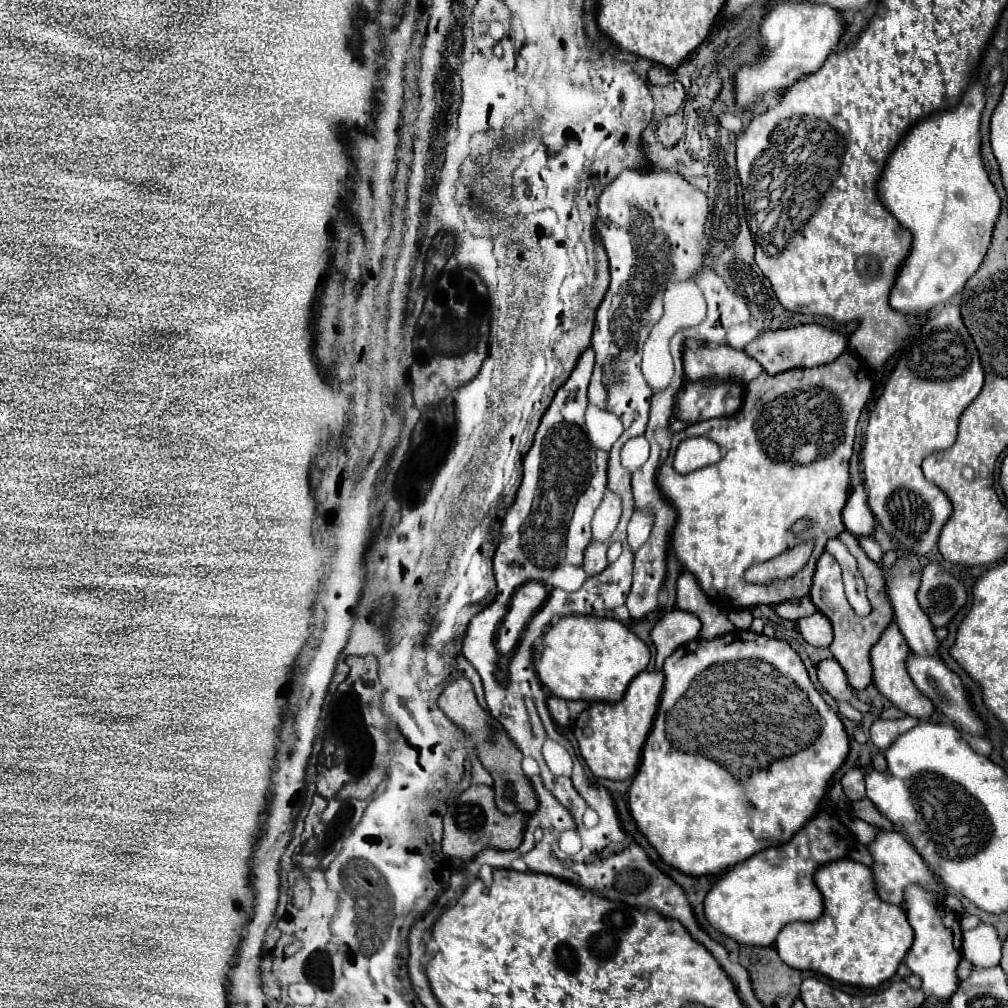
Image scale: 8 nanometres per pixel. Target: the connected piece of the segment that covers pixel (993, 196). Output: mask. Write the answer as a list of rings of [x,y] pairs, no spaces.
[[[973,77],[971,85],[963,93],[957,107],[941,113],[933,113],[931,117],[919,121],[897,145],[891,153],[885,171],[879,179],[879,197],[883,205],[897,217],[897,221],[913,233],[913,247],[909,257],[905,259],[895,287],[889,295],[889,305],[901,313],[927,313],[929,309],[945,303],[953,295],[957,295],[967,279],[979,269],[987,247],[991,243],[993,225],[1001,211],[1001,199],[983,167],[981,161],[981,137],[979,137],[979,121],[985,105],[983,85],[977,77]]]

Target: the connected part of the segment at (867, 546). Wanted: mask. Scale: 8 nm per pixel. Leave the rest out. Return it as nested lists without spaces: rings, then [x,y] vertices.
[[[861,537],[859,543],[861,543],[861,547],[865,549],[867,557],[869,557],[871,561],[875,561],[877,565],[881,565],[881,561],[883,561],[883,551],[881,551],[879,543],[877,543],[875,539],[871,539],[871,537]]]

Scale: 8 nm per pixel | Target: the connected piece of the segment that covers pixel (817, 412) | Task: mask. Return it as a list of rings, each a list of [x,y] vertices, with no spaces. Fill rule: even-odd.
[[[853,351],[841,353],[837,361],[823,367],[791,369],[777,375],[761,371],[759,377],[747,385],[745,401],[735,415],[701,421],[689,429],[691,435],[705,435],[721,447],[723,457],[719,469],[697,469],[687,475],[677,473],[673,465],[663,465],[659,469],[659,487],[679,513],[671,535],[675,555],[683,567],[697,577],[705,595],[717,607],[747,609],[757,605],[779,605],[793,597],[809,595],[819,555],[825,551],[829,539],[845,531],[841,511],[849,497],[849,459],[853,453],[857,419],[871,395],[873,381],[875,375],[871,367]],[[799,519],[809,519],[811,525],[795,535],[791,529]],[[807,539],[815,541],[815,549],[809,563],[793,579],[775,579],[761,585],[743,579],[749,565],[769,561]]]

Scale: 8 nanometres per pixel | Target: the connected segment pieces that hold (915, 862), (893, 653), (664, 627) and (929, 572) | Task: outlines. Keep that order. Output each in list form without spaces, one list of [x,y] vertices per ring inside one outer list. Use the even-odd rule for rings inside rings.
[[[877,829],[877,839],[869,845],[869,851],[875,859],[873,865],[873,875],[875,875],[875,885],[877,885],[877,895],[893,905],[903,905],[905,903],[905,889],[907,885],[917,885],[927,891],[939,891],[937,879],[929,873],[927,863],[923,857],[917,853],[917,849],[903,839],[901,833],[897,831],[879,831]]]
[[[891,621],[891,625],[887,627],[887,631],[881,633],[879,641],[873,645],[871,649],[871,665],[873,665],[873,685],[881,691],[881,695],[885,695],[895,707],[899,707],[903,713],[907,713],[909,717],[915,719],[929,719],[929,715],[933,713],[933,703],[927,695],[923,695],[915,683],[911,681],[909,673],[907,673],[907,653],[909,653],[909,645],[907,641],[903,641],[903,635],[899,633],[899,627],[895,625],[895,621]]]
[[[675,609],[671,613],[665,613],[661,617],[661,621],[653,627],[651,631],[651,639],[657,647],[657,671],[661,671],[663,661],[677,649],[681,647],[685,641],[693,641],[697,639],[701,629],[701,621],[681,609]]]
[[[927,563],[917,589],[917,601],[935,627],[947,627],[965,607],[967,591],[965,585],[939,563]]]

